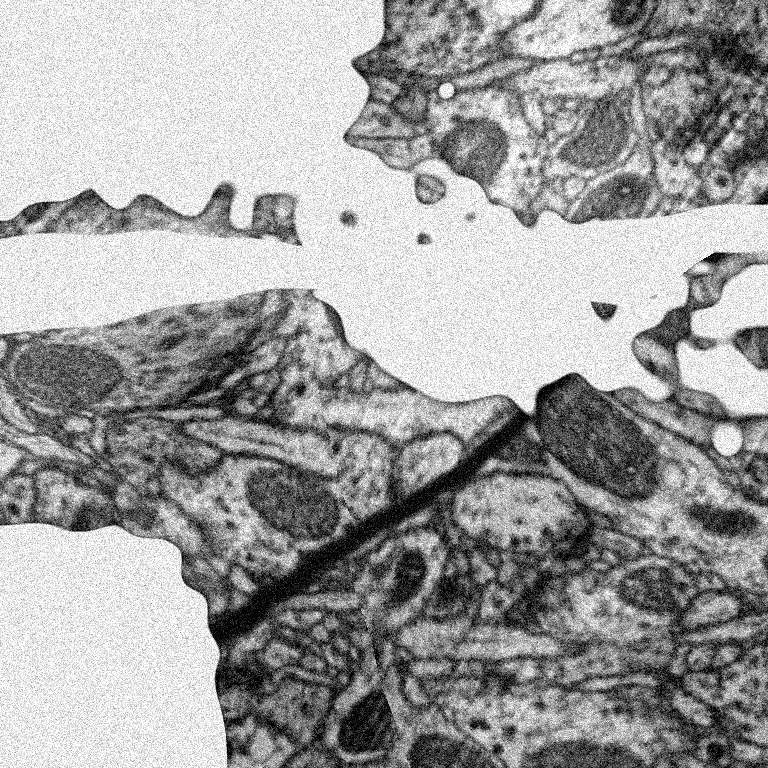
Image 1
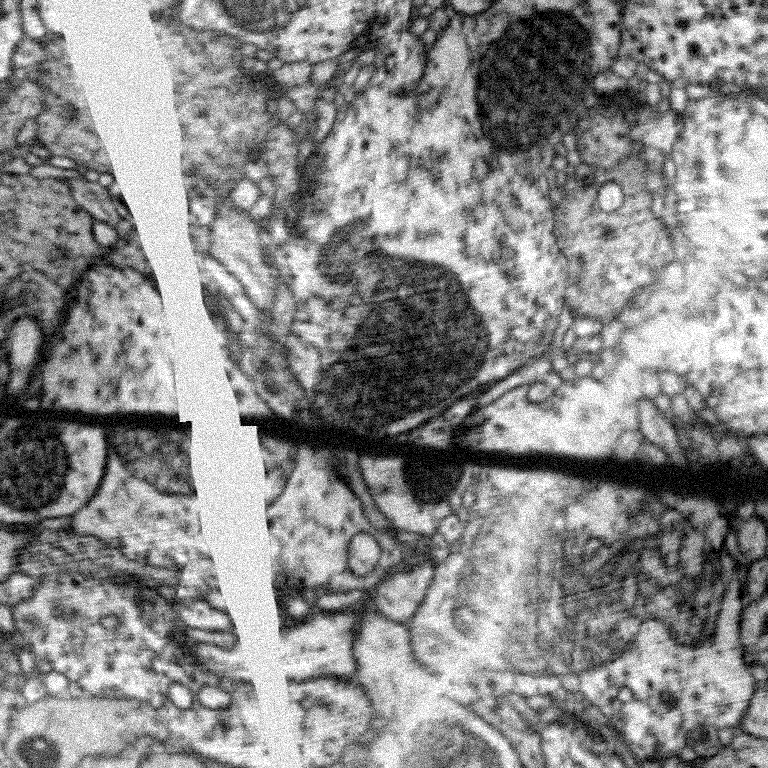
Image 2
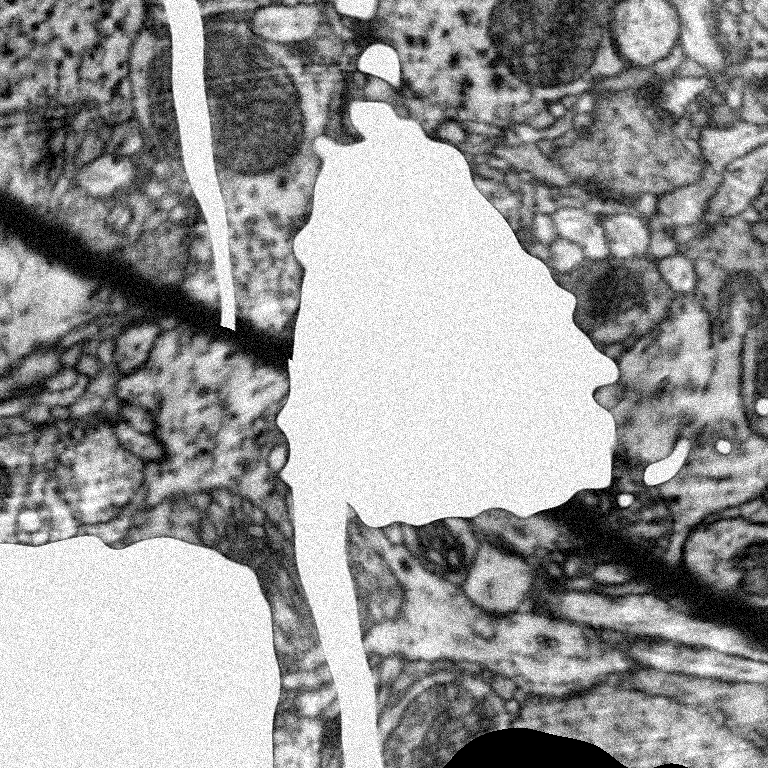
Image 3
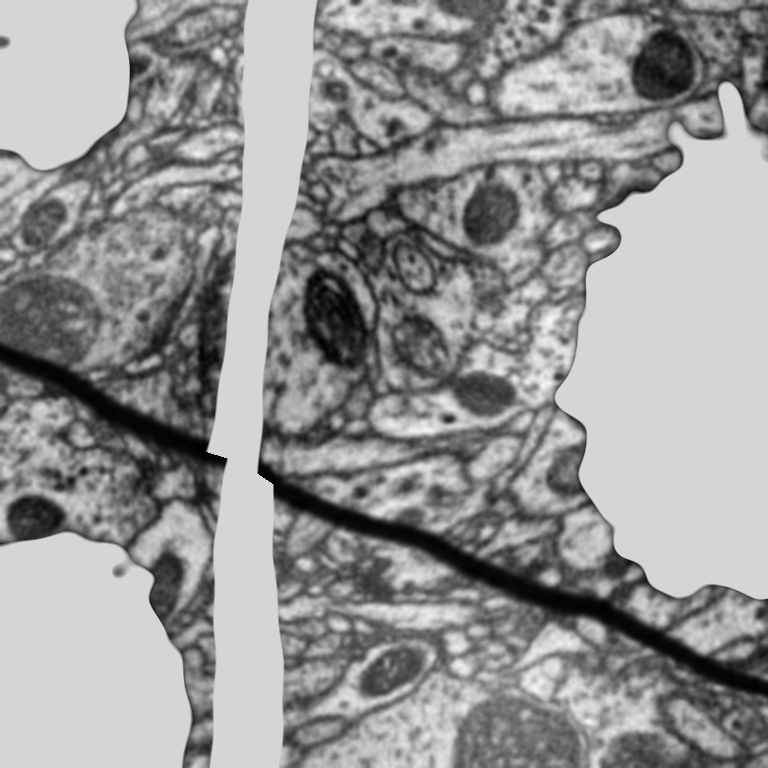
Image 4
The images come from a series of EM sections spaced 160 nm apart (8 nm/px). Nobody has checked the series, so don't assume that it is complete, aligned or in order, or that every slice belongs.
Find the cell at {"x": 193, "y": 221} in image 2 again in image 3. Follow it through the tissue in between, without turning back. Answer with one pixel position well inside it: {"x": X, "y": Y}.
{"x": 628, "y": 234}

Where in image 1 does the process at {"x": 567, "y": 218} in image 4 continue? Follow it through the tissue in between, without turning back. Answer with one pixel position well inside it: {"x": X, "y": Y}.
{"x": 605, "y": 137}

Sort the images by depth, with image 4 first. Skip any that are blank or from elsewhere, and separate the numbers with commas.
4, 1, 3, 2

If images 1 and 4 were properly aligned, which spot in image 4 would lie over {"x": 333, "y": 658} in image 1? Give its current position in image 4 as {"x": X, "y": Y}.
{"x": 378, "y": 614}

